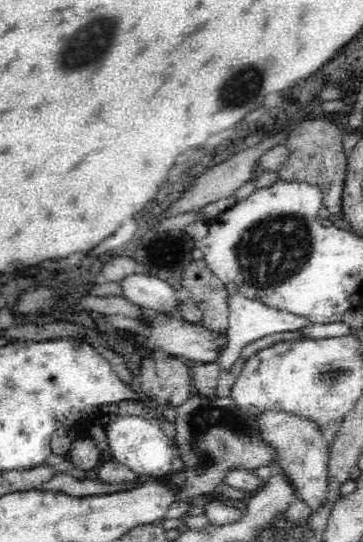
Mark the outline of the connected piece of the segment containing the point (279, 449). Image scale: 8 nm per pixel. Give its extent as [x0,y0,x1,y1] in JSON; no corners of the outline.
[256,411,330,513]

